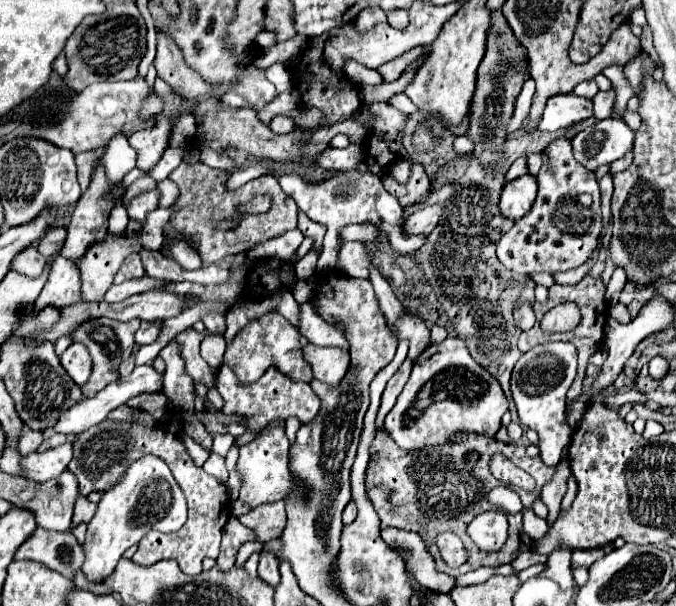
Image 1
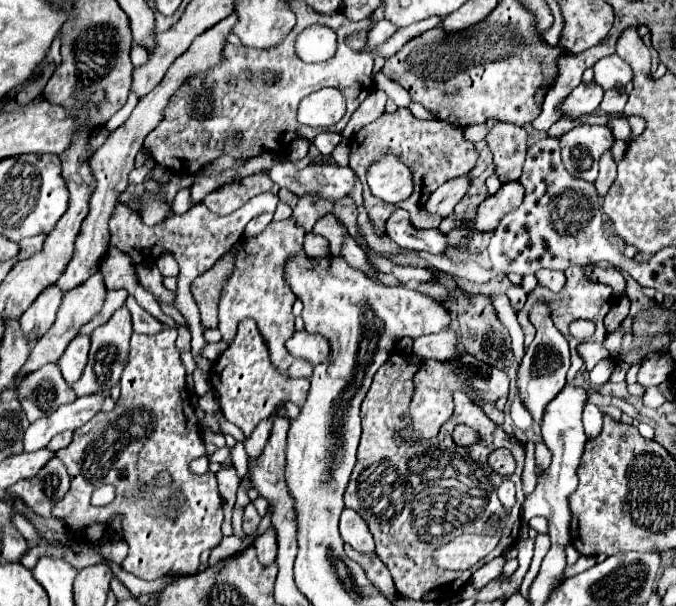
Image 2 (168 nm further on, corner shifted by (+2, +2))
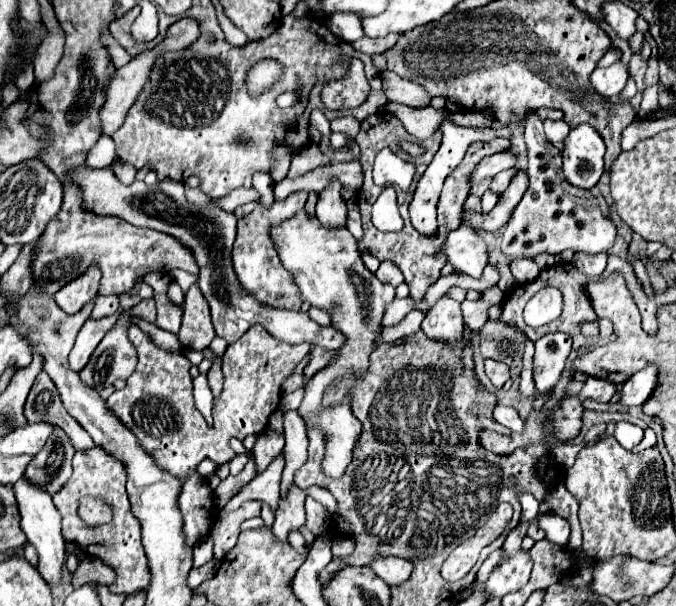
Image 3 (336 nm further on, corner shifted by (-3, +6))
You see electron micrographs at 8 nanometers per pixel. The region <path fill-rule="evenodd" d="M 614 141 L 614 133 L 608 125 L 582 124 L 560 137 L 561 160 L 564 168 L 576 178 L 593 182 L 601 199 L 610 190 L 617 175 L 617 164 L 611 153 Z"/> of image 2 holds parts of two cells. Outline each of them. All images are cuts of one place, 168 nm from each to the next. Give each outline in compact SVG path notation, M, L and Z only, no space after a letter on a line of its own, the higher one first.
M582 124L572 128L560 137L564 168L576 178L594 182L600 158L606 151L611 151L614 141L614 133L608 125Z
M606 151L599 161L599 171L597 171L597 178L593 182L594 186L602 199L603 196L610 190L612 183L616 179L617 164L613 160L611 151Z

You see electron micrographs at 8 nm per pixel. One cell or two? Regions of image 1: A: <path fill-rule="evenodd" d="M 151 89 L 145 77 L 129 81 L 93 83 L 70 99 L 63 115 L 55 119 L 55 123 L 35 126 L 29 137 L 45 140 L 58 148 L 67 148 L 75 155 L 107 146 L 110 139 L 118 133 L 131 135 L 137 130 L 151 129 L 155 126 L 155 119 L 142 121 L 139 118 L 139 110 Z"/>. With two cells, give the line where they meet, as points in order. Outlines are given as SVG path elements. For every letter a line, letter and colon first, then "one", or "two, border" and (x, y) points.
A: one

